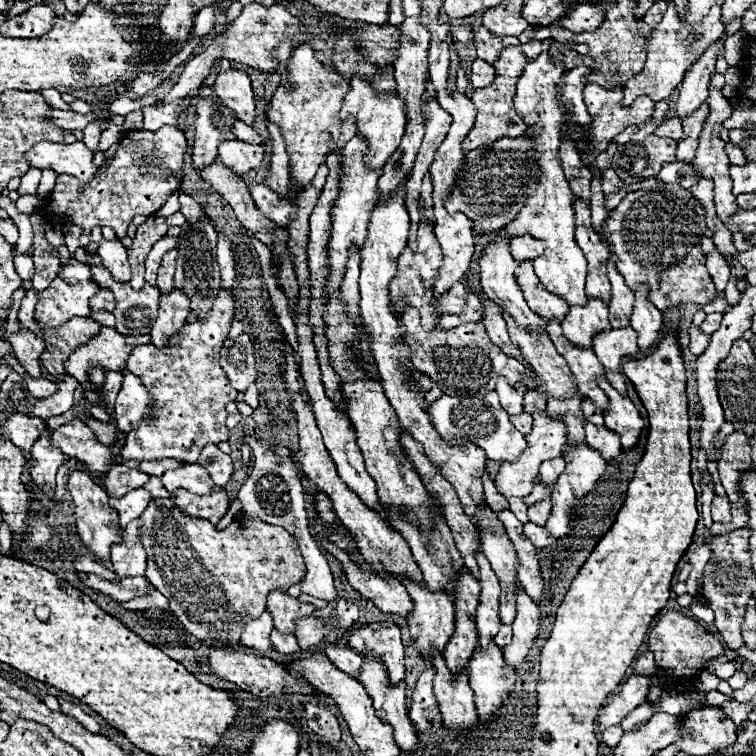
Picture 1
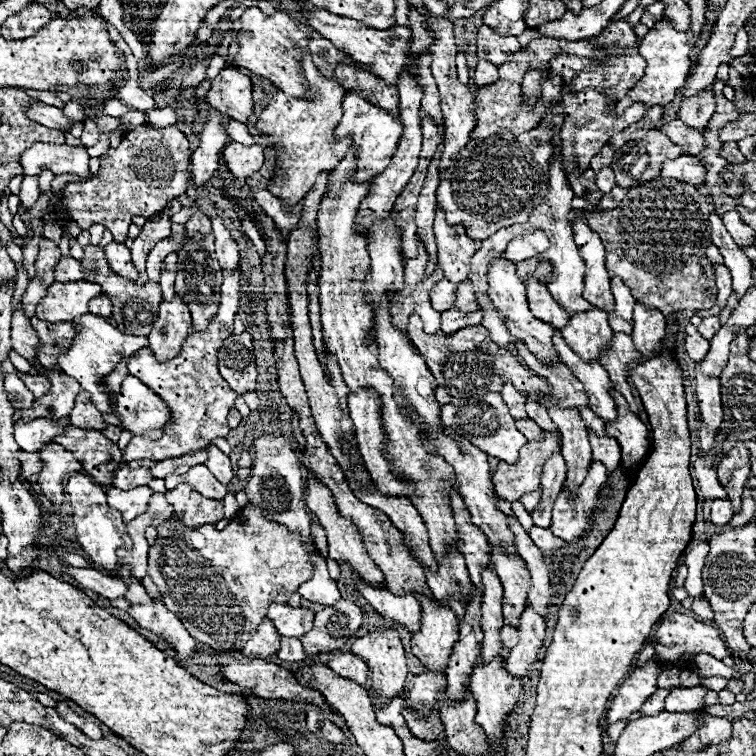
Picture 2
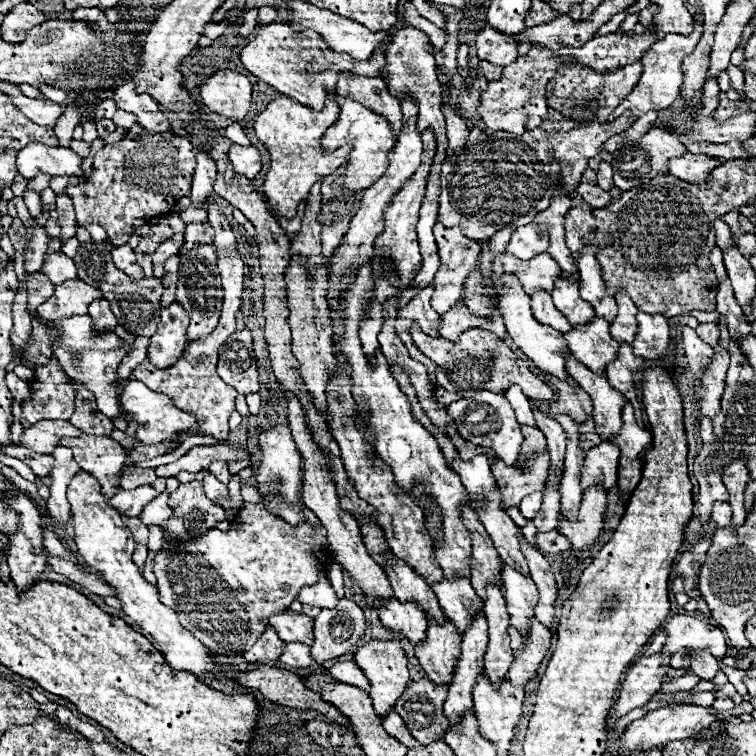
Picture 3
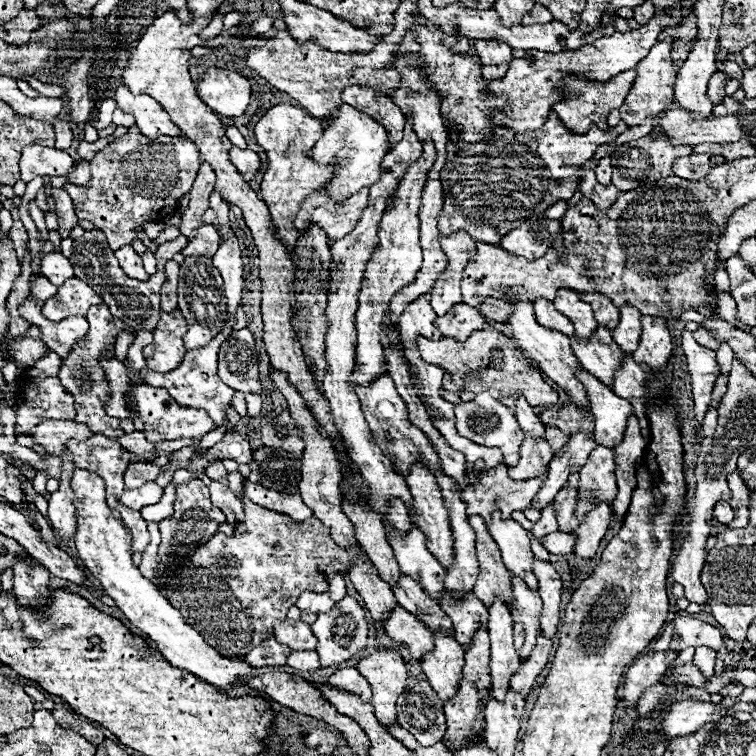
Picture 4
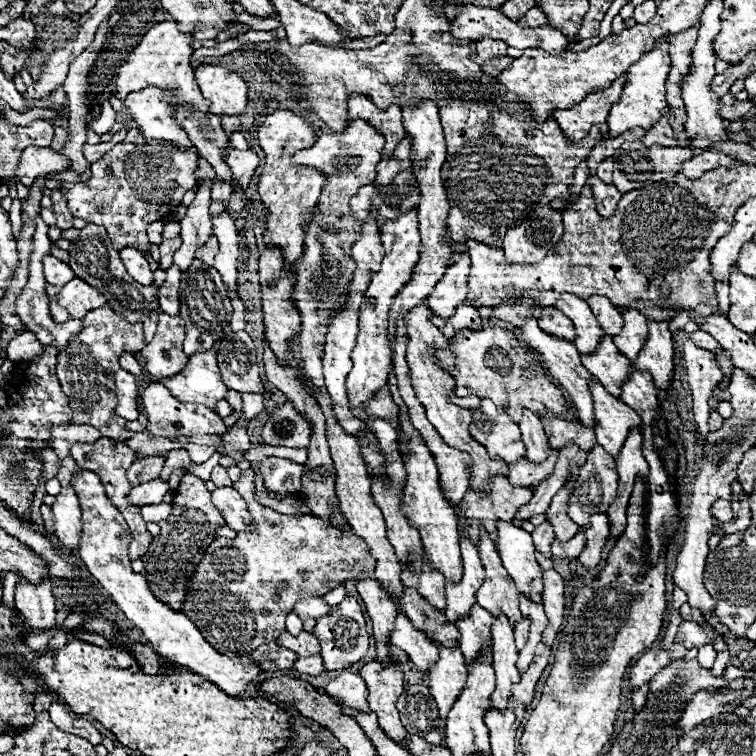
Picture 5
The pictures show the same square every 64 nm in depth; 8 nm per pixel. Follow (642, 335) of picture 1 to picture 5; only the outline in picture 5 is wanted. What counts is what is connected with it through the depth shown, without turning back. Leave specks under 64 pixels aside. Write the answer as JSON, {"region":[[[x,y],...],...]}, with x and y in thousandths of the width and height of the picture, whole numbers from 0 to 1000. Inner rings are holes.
{"region":[[[857,426],[857,437],[857,450],[839,476],[839,484],[847,487],[847,492],[860,492],[868,513],[884,519],[889,513],[892,492],[889,442],[881,426]]]}

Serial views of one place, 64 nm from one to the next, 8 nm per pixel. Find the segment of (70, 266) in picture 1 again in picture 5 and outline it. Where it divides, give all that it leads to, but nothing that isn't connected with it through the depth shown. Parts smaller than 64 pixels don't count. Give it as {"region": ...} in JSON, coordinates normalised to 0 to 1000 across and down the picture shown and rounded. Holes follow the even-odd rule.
{"region":[[[69,336],[58,339],[56,341],[56,349],[58,349],[58,368],[63,376],[71,376],[71,378],[85,378],[90,370],[98,368],[98,360],[93,357],[90,349],[79,347],[77,341],[71,341]]]}

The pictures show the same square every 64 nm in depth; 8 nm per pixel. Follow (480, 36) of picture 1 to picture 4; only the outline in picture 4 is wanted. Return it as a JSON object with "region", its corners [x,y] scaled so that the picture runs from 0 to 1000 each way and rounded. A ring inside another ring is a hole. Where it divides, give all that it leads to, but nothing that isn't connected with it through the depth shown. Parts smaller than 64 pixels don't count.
{"region":[[[630,53],[627,63],[630,63],[630,74],[640,87],[659,87],[680,77],[677,63],[672,63],[672,58],[659,53]]]}

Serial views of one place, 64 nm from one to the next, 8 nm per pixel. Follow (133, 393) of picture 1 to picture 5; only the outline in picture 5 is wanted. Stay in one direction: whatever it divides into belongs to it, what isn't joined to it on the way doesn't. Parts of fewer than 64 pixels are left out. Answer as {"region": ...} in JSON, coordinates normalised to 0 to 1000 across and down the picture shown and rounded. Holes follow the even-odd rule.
{"region":[[[196,508],[188,516],[188,534],[190,545],[196,550],[196,569],[204,577],[220,577],[220,579],[238,579],[238,577],[259,577],[259,574],[296,574],[302,571],[296,553],[291,553],[283,542],[278,542],[270,534],[243,534],[233,529],[222,513],[214,508]]]}

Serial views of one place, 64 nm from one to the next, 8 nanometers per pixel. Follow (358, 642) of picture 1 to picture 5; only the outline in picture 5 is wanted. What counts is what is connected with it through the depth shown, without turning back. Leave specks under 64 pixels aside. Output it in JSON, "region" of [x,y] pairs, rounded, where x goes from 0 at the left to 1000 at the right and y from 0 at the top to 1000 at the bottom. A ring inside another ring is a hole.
{"region":[[[487,876],[476,886],[476,894],[487,907],[487,934],[492,942],[500,944],[503,960],[513,974],[519,974],[519,979],[537,987],[540,968],[529,958],[524,939],[524,929],[534,915],[534,889],[524,876],[519,876],[516,881],[505,881],[503,876]]]}

